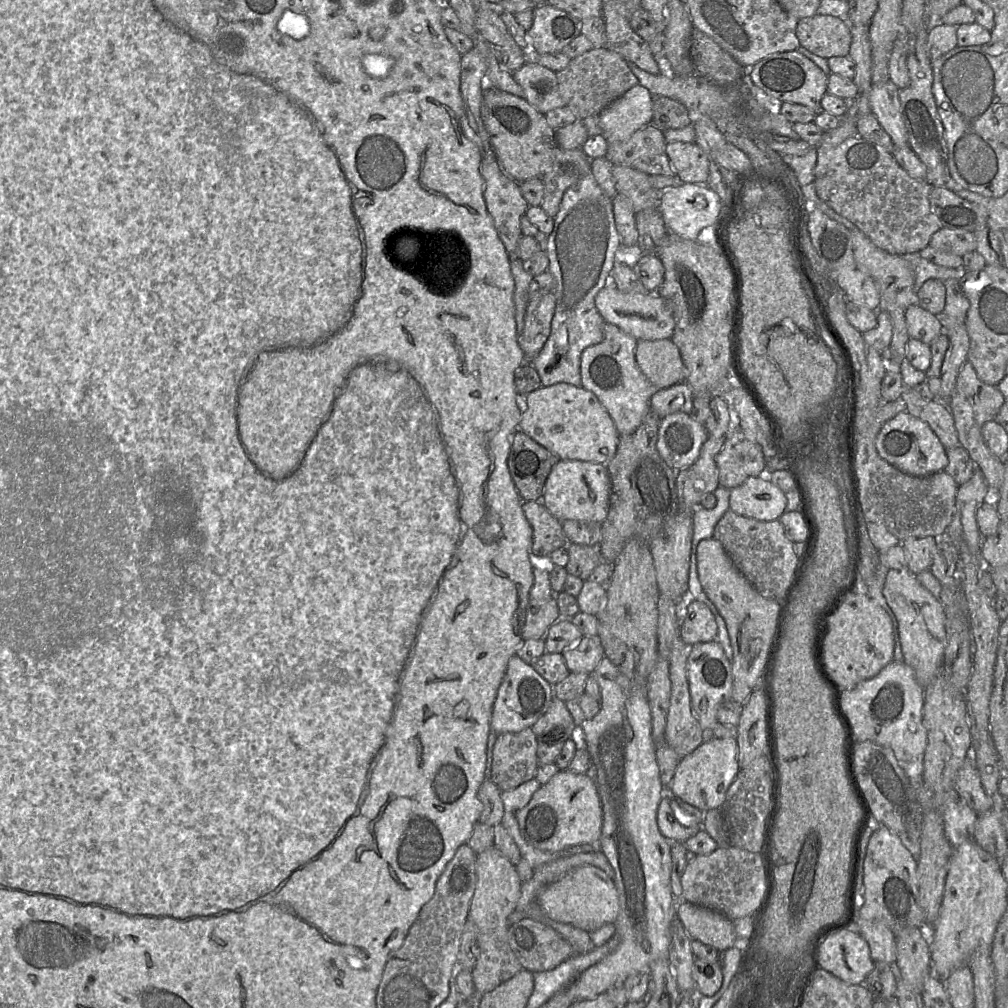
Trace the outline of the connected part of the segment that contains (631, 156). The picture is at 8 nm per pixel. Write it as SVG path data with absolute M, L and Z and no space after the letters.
M649 124L634 132L633 135L625 141L609 143L605 157L614 166L630 167L648 175L674 176L675 172L665 152L666 144L667 142L663 131Z

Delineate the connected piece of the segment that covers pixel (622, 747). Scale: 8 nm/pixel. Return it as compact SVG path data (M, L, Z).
M606 656L592 673L601 691L601 708L595 717L578 726L577 737L584 742L591 757L592 775L603 810L599 849L605 854L616 874L615 886L620 908L614 924L620 944L612 954L585 970L567 987L567 994L574 1002L594 999L608 992L613 986L624 984L626 978L632 974L650 973L650 964L653 961L668 959L670 923L677 915L677 900L671 890L671 842L661 834L657 823L658 807L665 791L656 760L647 686L633 686Z

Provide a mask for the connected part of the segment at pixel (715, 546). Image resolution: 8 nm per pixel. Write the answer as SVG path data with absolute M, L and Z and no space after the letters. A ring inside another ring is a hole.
M717 539L701 540L697 545L696 557L700 584L725 620L733 649L731 700L744 705L752 691L760 687L759 678L774 632L779 602L764 598L756 591Z

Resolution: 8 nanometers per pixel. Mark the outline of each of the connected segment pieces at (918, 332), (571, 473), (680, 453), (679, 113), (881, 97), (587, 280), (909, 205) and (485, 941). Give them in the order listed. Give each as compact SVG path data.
M918 303L906 309L906 324L910 338L929 345L944 332L939 318L923 309Z
M559 460L544 487L542 503L561 522L577 520L603 523L609 512L611 480L606 465L579 460Z
M677 412L660 420L657 450L674 471L691 466L708 438L706 427L689 413Z
M653 97L654 125L666 129L681 129L694 121L694 117L681 102L665 97Z
M890 80L882 84L872 84L868 92L871 113L889 135L894 147L907 147L908 134L904 125L899 88Z
M592 173L586 175L563 195L560 210L554 217L554 228L548 236L546 254L549 259L548 271L553 275L556 288L555 314L551 333L540 353L530 363L537 370L541 384L549 387L558 383L569 383L580 387L581 357L584 350L604 340L605 321L595 305L597 294L611 281L611 272L619 259L621 241L614 220L613 203L597 184Z
M854 135L836 146L818 144L817 157L814 184L818 197L856 225L880 249L894 255L919 253L929 245L932 235L943 227L930 206L929 195L933 186L927 181L911 178L892 153L877 143Z
M495 846L478 853L476 858L477 883L468 918L475 924L478 932L480 955L471 973L476 992L481 998L525 970L508 942L508 918L521 898L522 882L516 867Z

